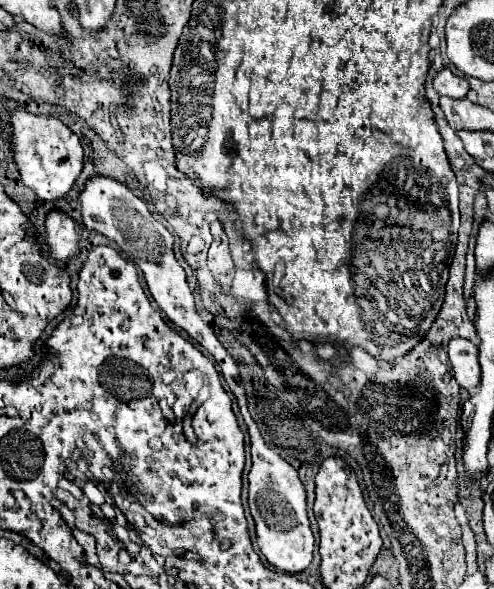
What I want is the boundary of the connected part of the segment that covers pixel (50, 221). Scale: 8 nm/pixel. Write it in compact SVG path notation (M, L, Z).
M49 212L47 220L47 246L51 248L53 258L67 262L71 256L79 252L79 234L75 230L73 218L63 212Z

